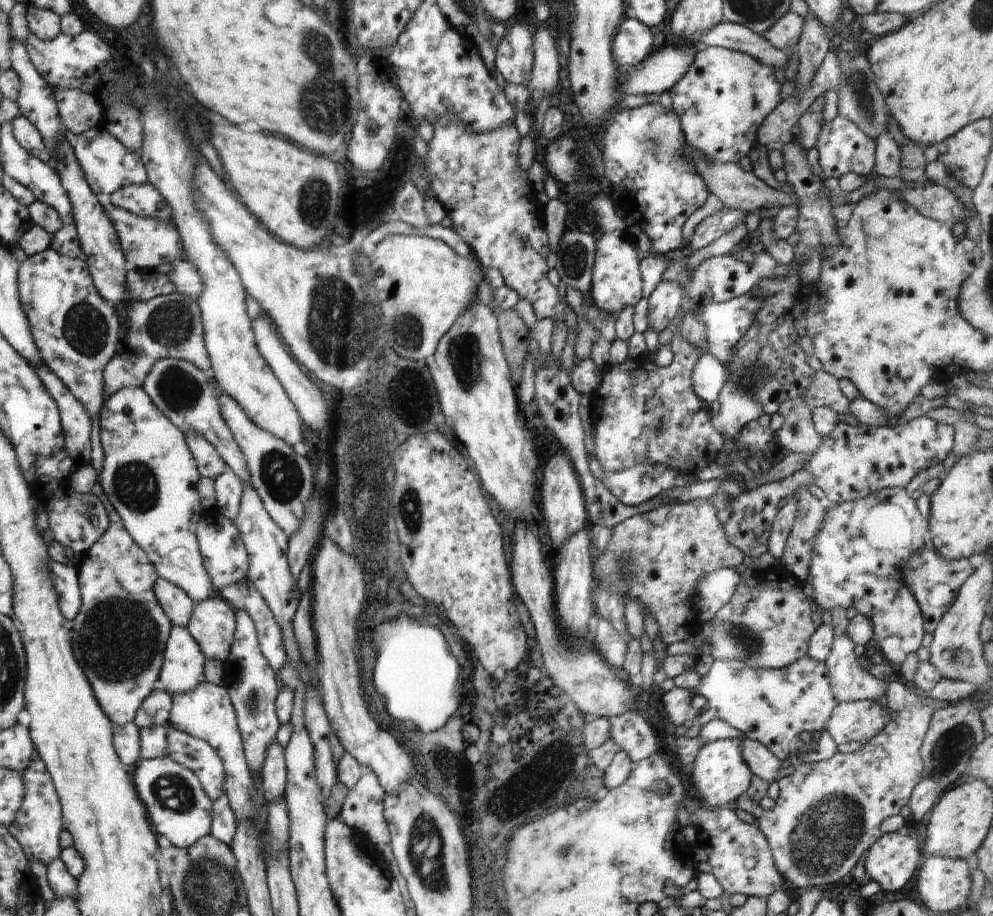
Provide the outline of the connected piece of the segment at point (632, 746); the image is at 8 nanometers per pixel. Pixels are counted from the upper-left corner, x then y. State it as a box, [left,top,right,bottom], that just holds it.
[610,710,657,762]

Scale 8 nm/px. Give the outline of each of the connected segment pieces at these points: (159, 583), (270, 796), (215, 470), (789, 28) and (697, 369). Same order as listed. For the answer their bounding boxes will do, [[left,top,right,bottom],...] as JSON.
[[154,577,194,628],[261,740,287,804],[185,431,228,480],[762,12,804,50],[691,353,728,406]]

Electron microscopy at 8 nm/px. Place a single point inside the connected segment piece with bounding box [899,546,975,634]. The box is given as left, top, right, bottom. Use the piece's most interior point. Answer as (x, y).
(934, 581)

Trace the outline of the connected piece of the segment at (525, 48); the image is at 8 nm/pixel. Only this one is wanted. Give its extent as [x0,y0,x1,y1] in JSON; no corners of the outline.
[495,24,534,86]

